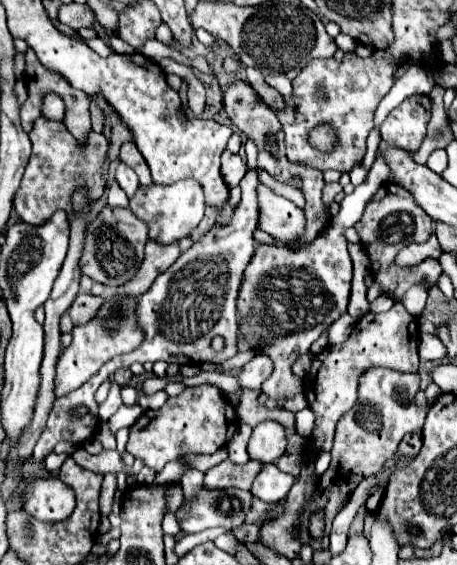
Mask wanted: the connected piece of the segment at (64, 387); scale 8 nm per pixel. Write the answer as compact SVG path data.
M109 295L101 311L93 321L83 327L73 327L73 341L71 345L59 355L57 373L55 373L55 399L79 389L85 381L89 381L103 363L113 359L115 355L133 351L141 341L143 333L135 325L135 305L137 299L123 297L123 295Z

